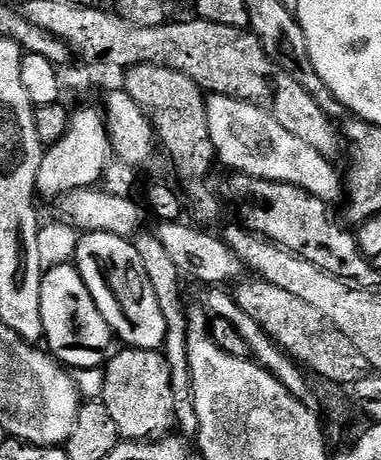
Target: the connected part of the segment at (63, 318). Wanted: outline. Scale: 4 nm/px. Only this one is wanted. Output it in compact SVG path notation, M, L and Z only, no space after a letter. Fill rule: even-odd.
M73 264L52 265L43 272L40 315L44 319L45 348L63 366L71 370L94 369L107 360L111 352L110 341L112 342L110 328L104 315L100 315L100 307L96 307L84 279Z

